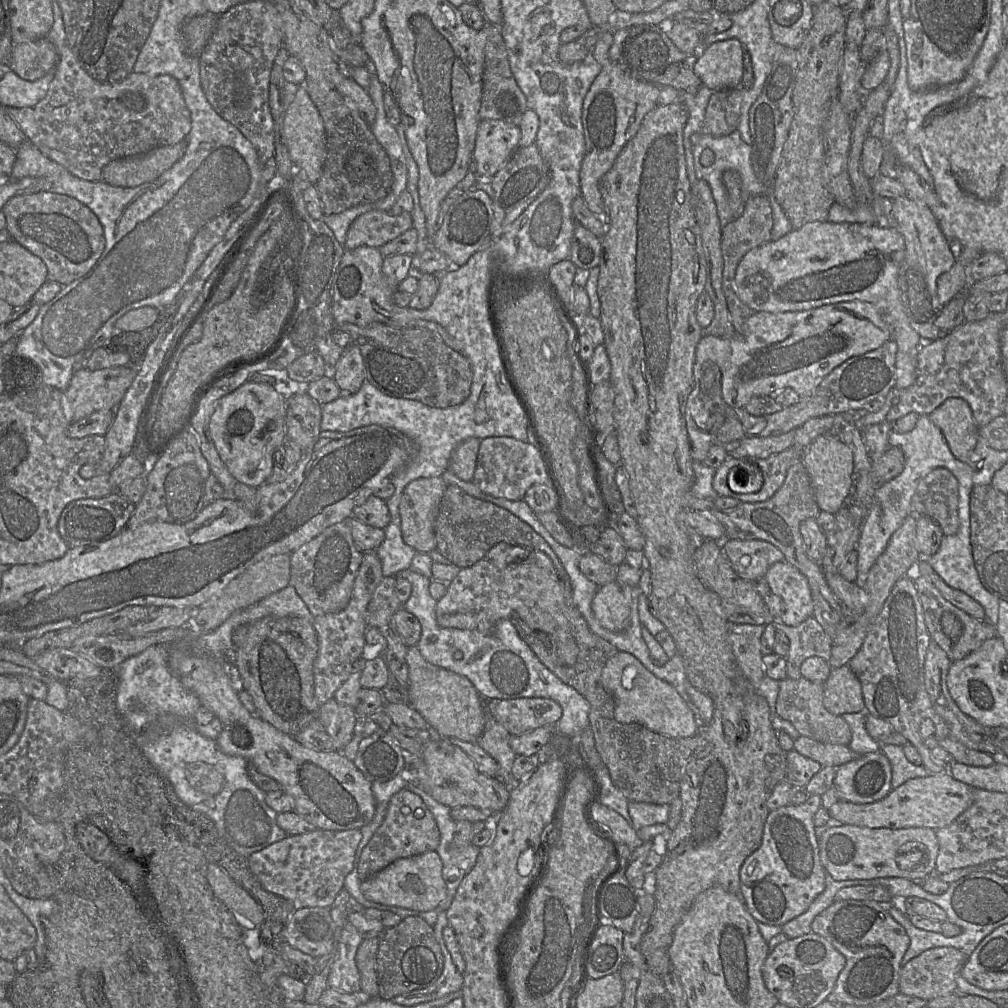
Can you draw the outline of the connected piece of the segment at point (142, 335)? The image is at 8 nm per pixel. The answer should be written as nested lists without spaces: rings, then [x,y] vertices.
[[[160,316],[155,324],[144,330],[122,332],[121,334],[113,336],[109,346],[105,348],[111,349],[112,351],[128,353],[130,356],[130,363],[127,366],[137,368],[138,371],[144,359],[145,352],[149,344],[156,337],[159,329]]]

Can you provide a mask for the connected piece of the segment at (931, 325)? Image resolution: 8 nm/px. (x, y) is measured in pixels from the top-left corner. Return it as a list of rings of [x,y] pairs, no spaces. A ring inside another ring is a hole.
[[[907,195],[892,199],[884,224],[895,228],[905,240],[905,257],[899,268],[903,311],[910,326],[922,339],[935,341],[942,336],[935,320],[943,308],[938,300],[937,279],[955,263],[951,242],[943,234],[931,210]]]

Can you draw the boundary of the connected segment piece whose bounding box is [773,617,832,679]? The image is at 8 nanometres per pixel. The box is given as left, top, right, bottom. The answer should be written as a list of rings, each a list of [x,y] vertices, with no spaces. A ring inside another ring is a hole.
[[[810,617],[798,626],[788,626],[773,622],[777,631],[783,632],[789,639],[789,653],[786,657],[787,676],[799,679],[801,665],[809,657],[819,657],[829,661],[832,639],[825,633],[820,624]]]

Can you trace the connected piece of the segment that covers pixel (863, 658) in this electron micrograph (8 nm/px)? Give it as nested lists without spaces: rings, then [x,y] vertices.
[[[903,576],[893,586],[881,611],[871,625],[861,648],[847,664],[860,681],[865,713],[890,723],[894,731],[902,734],[917,749],[922,758],[922,765],[933,774],[946,772],[948,764],[934,759],[931,750],[924,744],[924,740],[920,736],[920,724],[926,718],[931,719],[935,726],[934,737],[937,739],[939,746],[947,750],[955,762],[976,767],[991,766],[995,763],[992,757],[968,748],[950,736],[948,725],[932,706],[924,683],[924,662],[930,641],[931,637],[924,623],[923,608],[914,580],[909,576]]]

